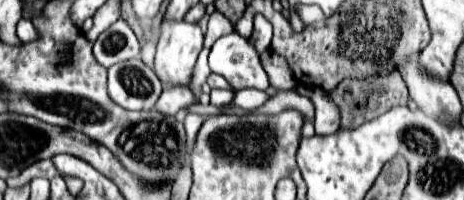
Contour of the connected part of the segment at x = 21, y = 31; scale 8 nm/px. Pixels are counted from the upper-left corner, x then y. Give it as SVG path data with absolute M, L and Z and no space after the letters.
M20 22L18 28L16 28L16 34L18 34L20 42L24 42L24 44L32 42L36 38L36 30L34 30L34 26L30 22Z

